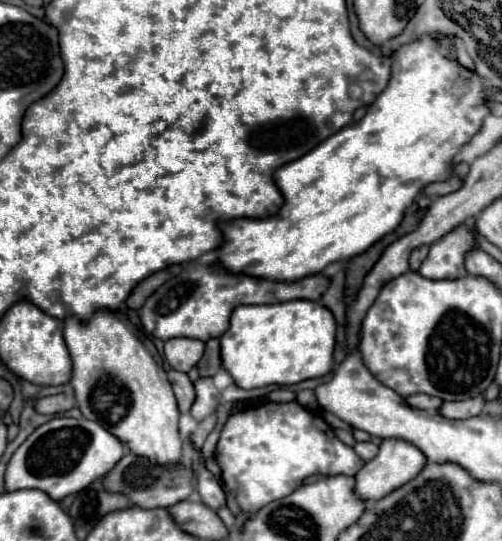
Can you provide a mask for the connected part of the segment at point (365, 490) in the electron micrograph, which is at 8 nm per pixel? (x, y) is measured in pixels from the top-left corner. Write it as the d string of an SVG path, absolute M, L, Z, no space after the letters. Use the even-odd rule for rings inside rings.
M385 439L379 447L377 457L367 461L357 471L357 475L355 475L355 495L361 501L383 499L385 495L389 495L389 491L393 491L393 487L401 487L409 479L413 479L413 475L417 475L417 471L421 471L421 467L425 463L427 463L425 455L421 455L421 451L417 451L417 447L413 447L411 443L401 443L401 439Z

